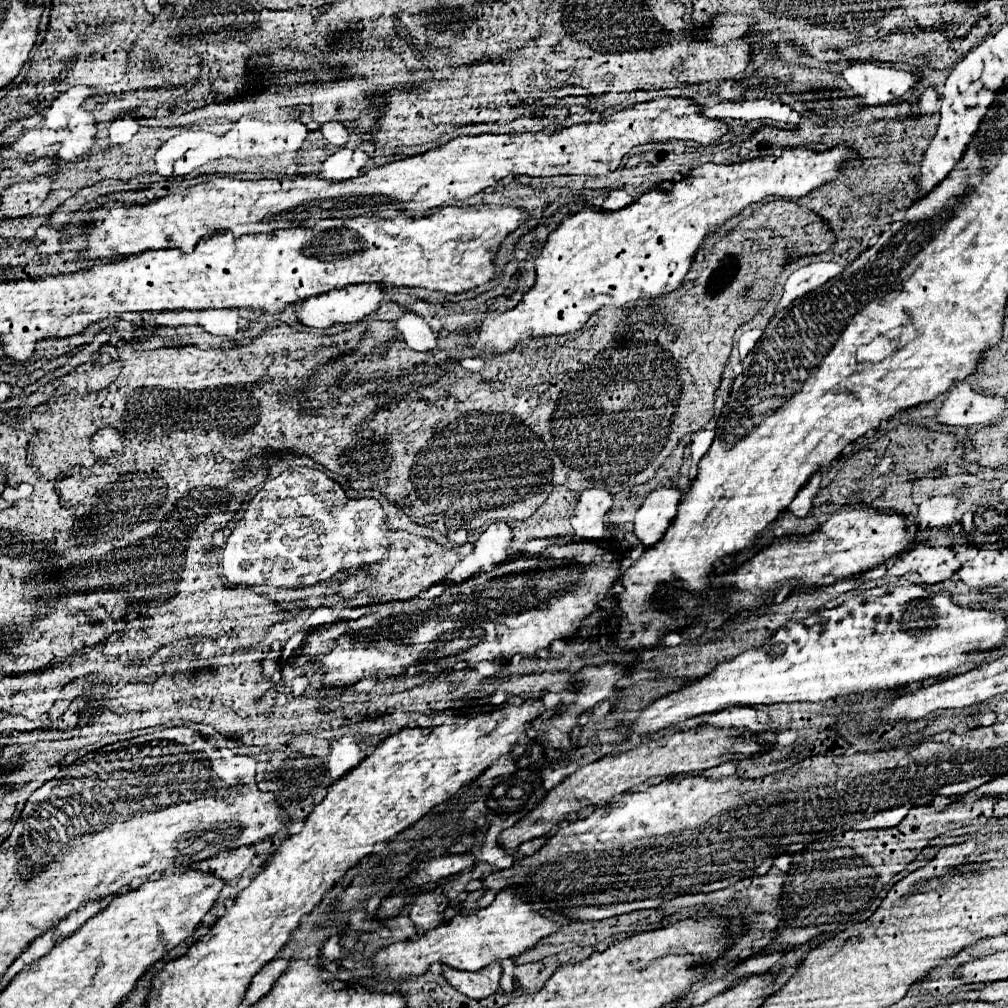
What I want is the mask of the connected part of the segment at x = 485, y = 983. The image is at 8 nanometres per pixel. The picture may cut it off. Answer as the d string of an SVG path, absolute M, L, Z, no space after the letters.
M493 962L477 972L461 972L461 970L443 966L443 976L455 990L467 994L469 998L483 1000L483 998L495 994L495 990L499 988L501 964Z

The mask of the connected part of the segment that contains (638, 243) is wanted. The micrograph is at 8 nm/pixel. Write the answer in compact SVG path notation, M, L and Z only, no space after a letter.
M847 146L825 152L793 148L783 150L779 158L767 156L729 166L709 162L695 168L689 178L673 182L671 192L645 192L631 206L617 212L585 208L573 214L549 234L535 262L535 286L523 296L517 308L485 318L477 330L473 350L493 348L503 354L531 338L577 332L601 306L623 306L637 298L673 292L681 286L697 246L711 228L737 216L751 202L761 202L767 196L795 200L835 180L843 170L843 156L851 152Z

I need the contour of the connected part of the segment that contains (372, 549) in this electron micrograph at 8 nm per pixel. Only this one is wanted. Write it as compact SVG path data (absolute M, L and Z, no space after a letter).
M289 468L277 478L267 480L265 488L249 502L243 520L237 522L227 544L221 546L223 568L222 552L217 554L219 575L227 578L232 586L256 586L253 590L260 594L275 593L277 588L272 586L312 586L337 572L379 562L387 552L385 520L387 516L379 500L351 500L345 496L345 490L323 472Z

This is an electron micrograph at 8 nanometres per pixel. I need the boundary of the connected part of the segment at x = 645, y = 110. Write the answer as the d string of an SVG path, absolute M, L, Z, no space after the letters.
M663 96L615 112L613 118L607 118L607 122L575 124L551 136L543 132L517 136L457 136L437 150L389 162L345 182L329 182L315 176L241 182L229 176L221 176L197 186L177 190L171 196L153 200L145 206L125 206L111 202L109 206L93 210L95 222L89 224L87 250L81 254L87 258L111 258L135 256L145 250L161 248L193 252L201 238L215 236L223 230L231 230L239 238L243 234L273 232L279 228L299 226L305 220L321 218L421 218L427 214L427 210L445 206L451 200L467 200L493 186L493 182L503 180L505 176L607 176L619 168L623 156L627 156L633 146L667 140L695 140L703 146L709 146L723 138L727 132L727 122L705 118L695 100Z

